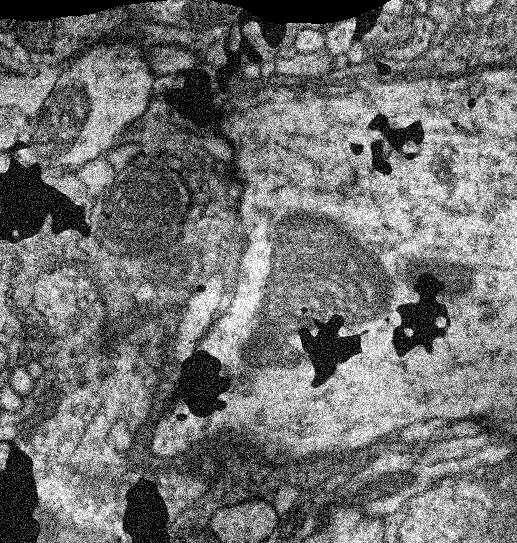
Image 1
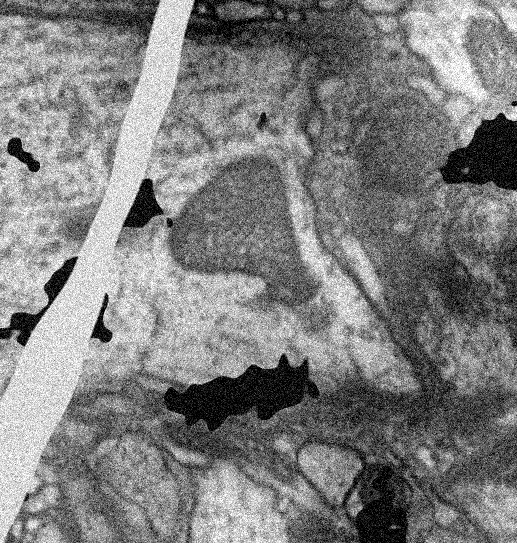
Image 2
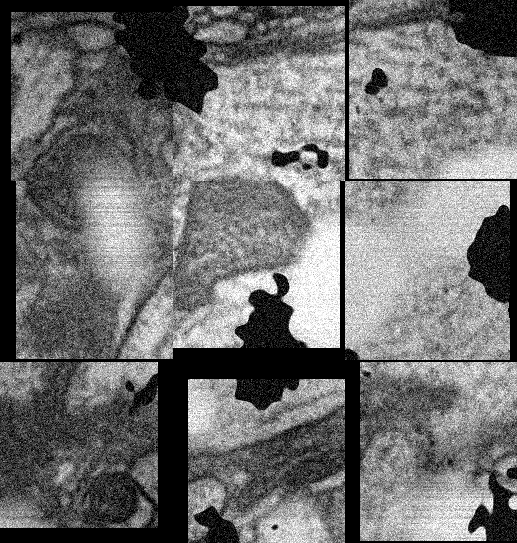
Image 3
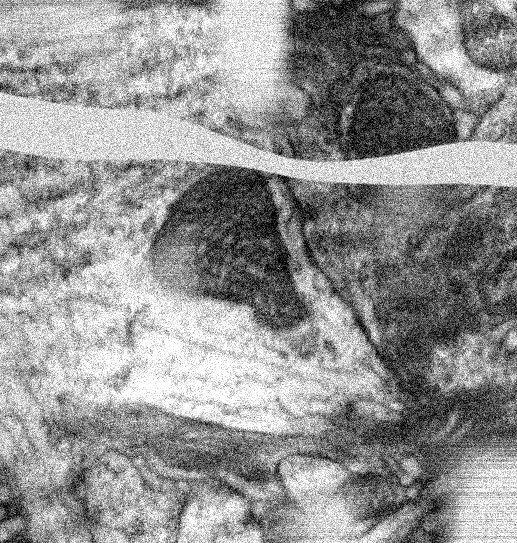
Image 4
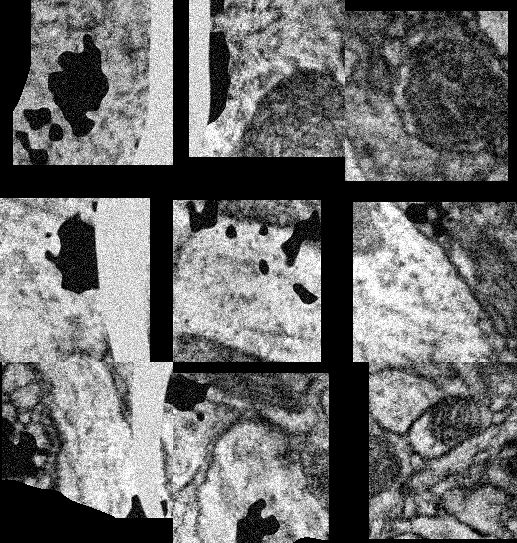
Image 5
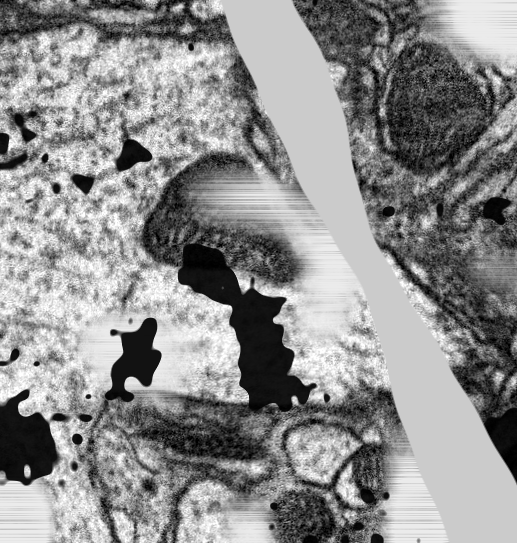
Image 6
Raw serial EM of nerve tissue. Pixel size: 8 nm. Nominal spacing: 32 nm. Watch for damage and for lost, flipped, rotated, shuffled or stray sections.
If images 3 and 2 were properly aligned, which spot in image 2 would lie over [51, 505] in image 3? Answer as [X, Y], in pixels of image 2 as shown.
[438, 488]

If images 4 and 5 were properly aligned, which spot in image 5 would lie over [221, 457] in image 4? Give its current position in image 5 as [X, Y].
[263, 386]

